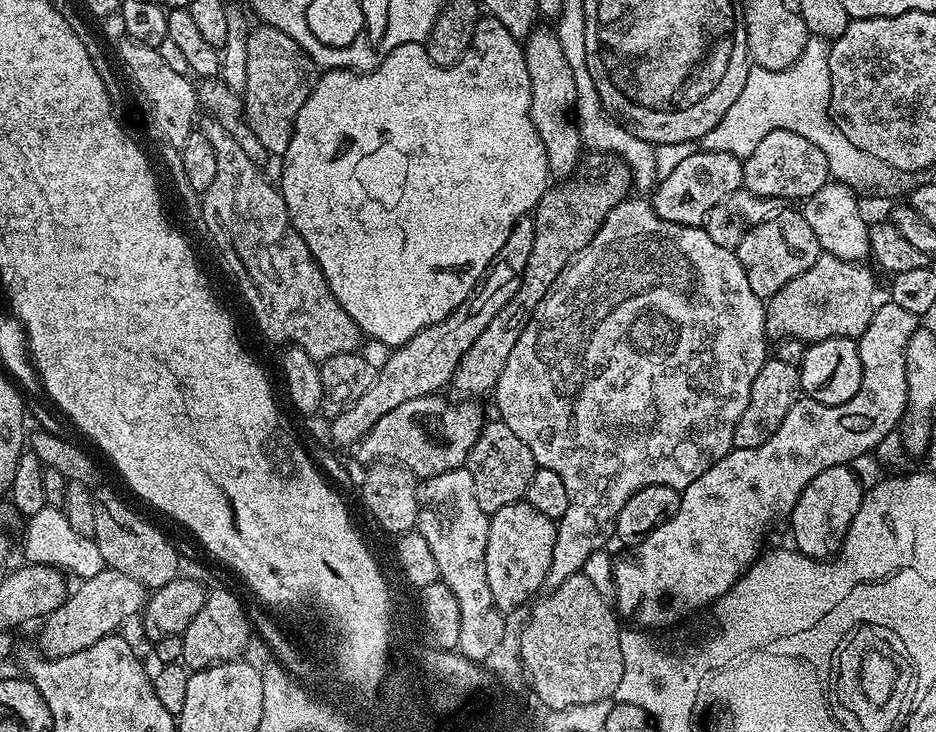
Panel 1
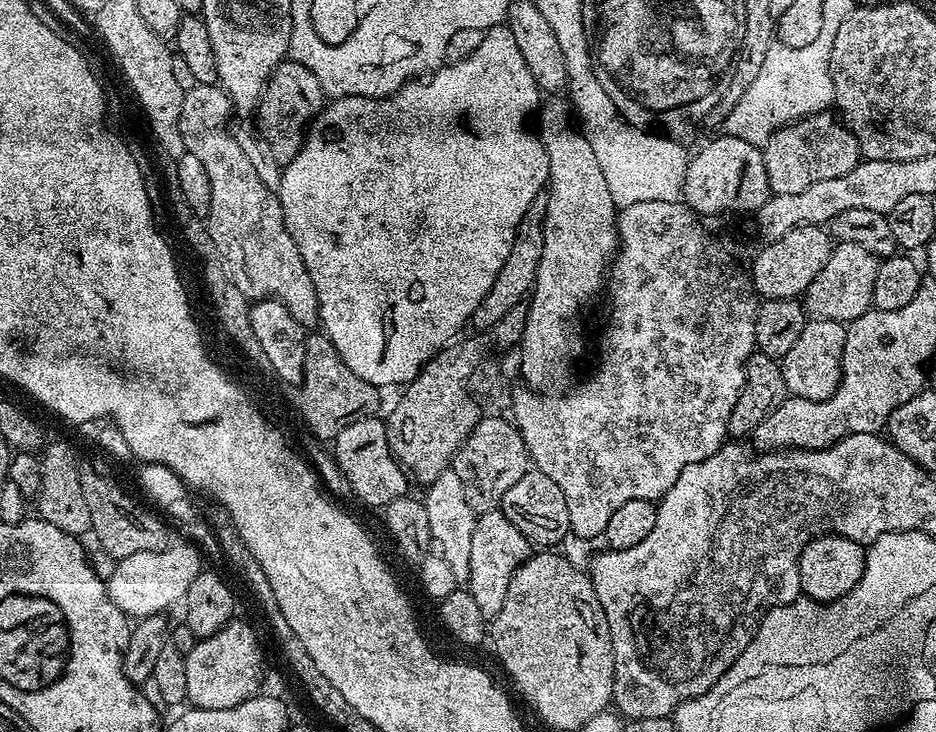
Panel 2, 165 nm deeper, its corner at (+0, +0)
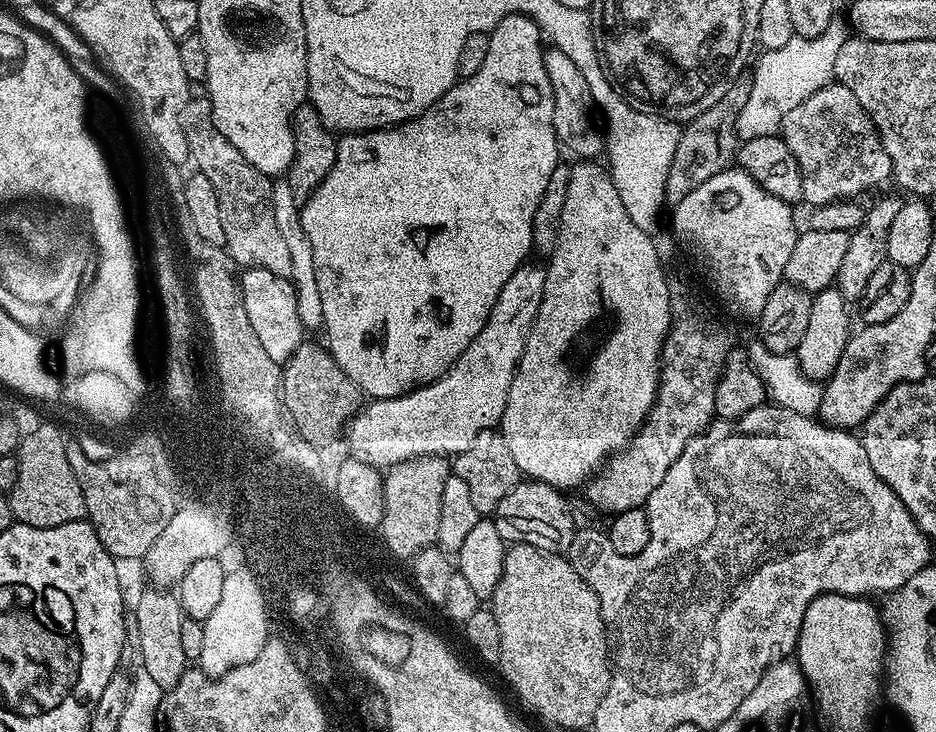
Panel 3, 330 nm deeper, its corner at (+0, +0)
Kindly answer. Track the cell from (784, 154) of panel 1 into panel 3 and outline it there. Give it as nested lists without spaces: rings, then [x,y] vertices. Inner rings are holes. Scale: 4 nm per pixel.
[[[835,82],[810,94],[806,102],[794,106],[778,133],[790,146],[798,170],[802,170],[803,203],[808,206],[859,197],[859,192],[874,188],[891,177],[890,154],[882,146],[871,118],[862,110],[846,86]]]

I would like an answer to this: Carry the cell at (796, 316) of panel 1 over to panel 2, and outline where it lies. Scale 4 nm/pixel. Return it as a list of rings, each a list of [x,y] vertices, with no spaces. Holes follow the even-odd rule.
[[[839,242],[833,247],[830,258],[822,270],[818,270],[818,278],[810,282],[810,286],[802,297],[802,303],[817,320],[833,320],[845,326],[853,320],[862,318],[872,308],[874,298],[874,278],[878,274],[880,260],[863,246],[854,246],[854,242]]]

